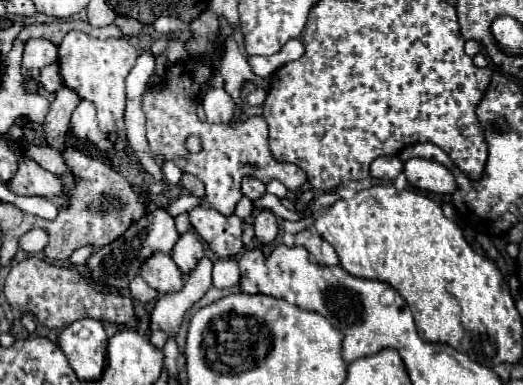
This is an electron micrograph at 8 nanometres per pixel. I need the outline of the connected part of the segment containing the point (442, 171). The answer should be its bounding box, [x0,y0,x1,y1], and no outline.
[403,159,457,193]

